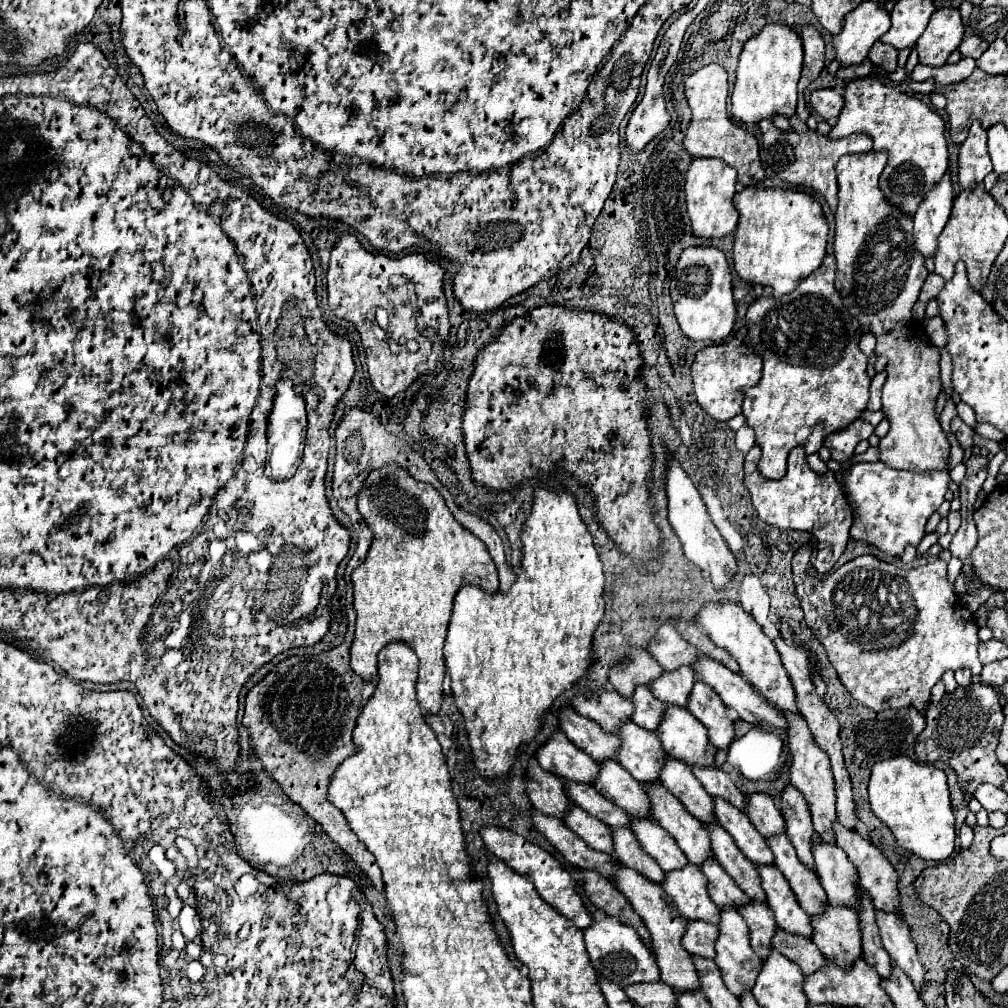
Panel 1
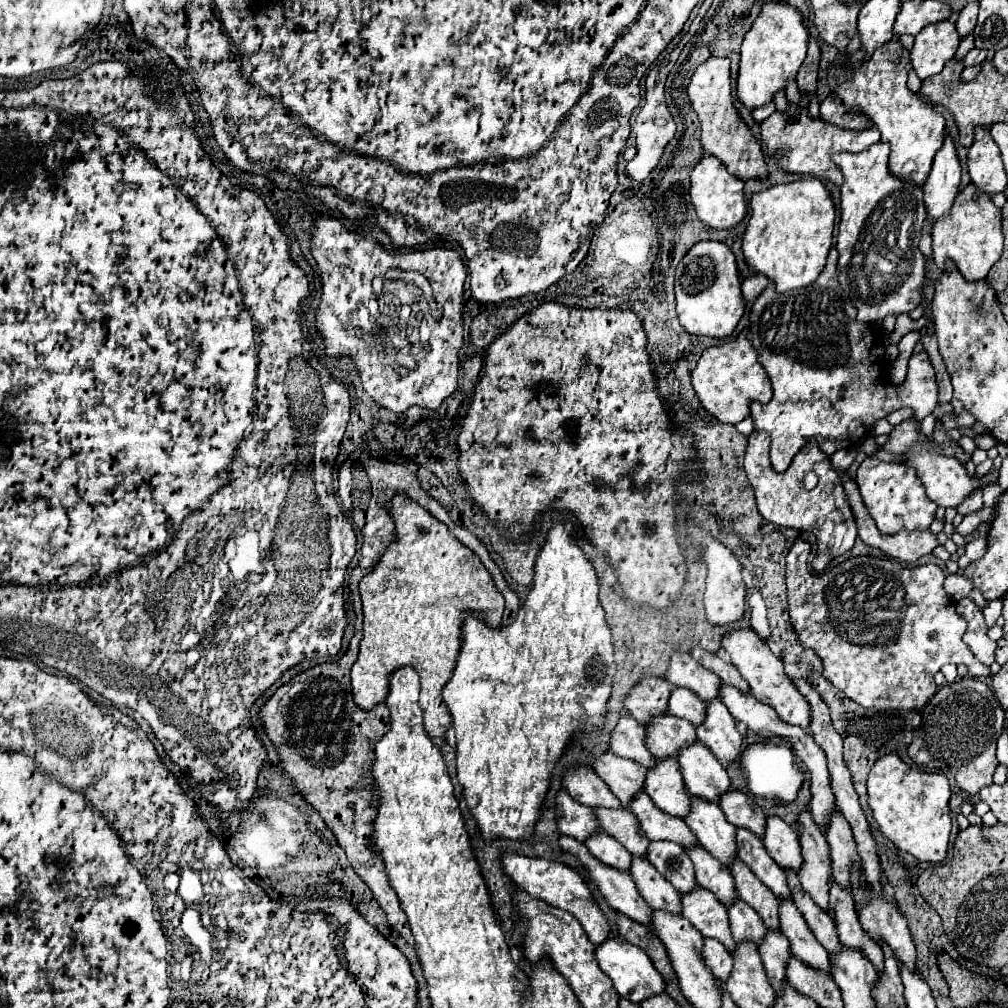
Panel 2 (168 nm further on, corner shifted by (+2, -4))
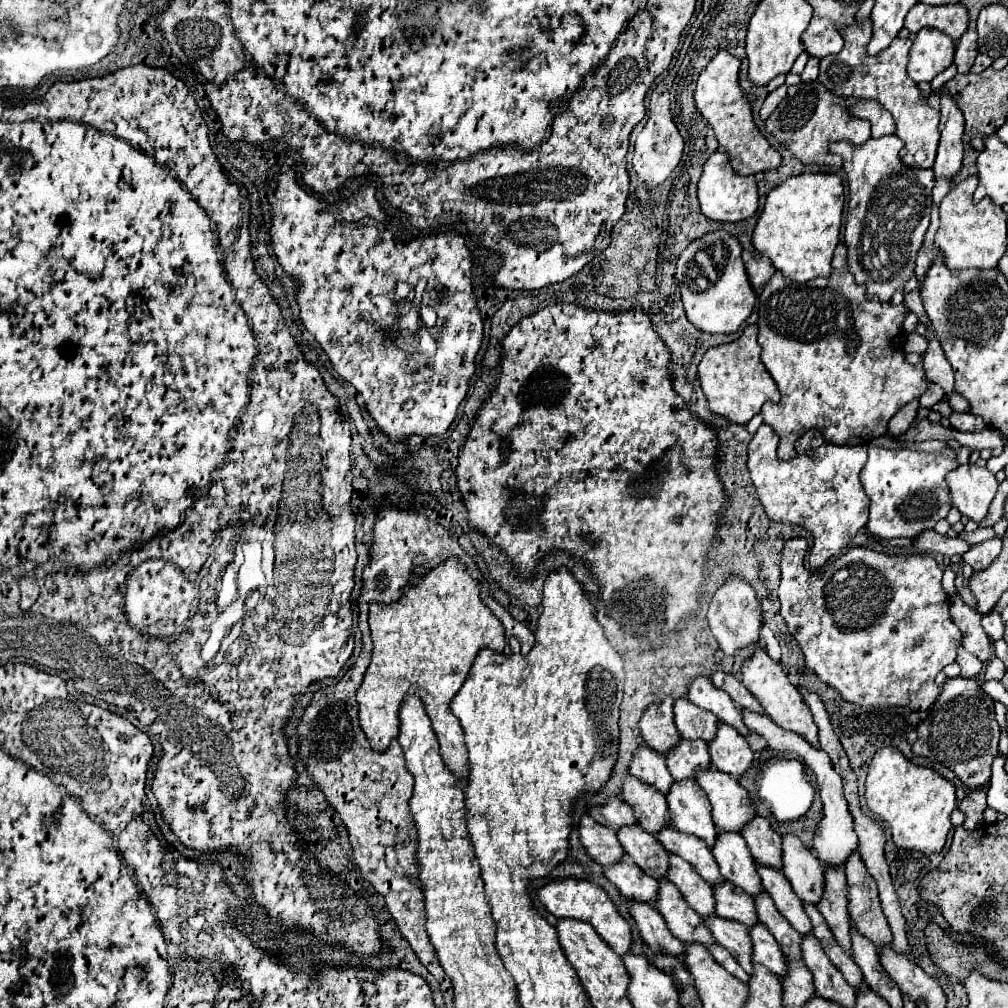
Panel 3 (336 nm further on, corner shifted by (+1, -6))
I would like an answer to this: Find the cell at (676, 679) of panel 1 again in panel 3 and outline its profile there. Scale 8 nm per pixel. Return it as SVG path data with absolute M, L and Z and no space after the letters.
M679 698L673 708L675 708L675 726L683 738L703 740L707 744L715 738L717 734L715 714L695 706L687 698Z

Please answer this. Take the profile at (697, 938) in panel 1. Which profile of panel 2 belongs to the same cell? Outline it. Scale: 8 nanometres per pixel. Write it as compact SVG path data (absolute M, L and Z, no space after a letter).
M704 938L702 958L704 958L704 964L708 966L708 970L724 982L726 976L730 974L730 954L724 948L724 944L720 944L714 938Z

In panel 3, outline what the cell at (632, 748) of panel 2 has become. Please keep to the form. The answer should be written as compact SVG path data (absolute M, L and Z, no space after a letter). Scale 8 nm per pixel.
M641 746L635 752L631 762L631 774L649 786L655 786L663 794L667 794L673 784L673 776L665 766L665 758L647 746Z

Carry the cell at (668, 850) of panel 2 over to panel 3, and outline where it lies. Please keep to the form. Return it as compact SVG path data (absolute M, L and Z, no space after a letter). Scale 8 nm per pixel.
M671 854L671 870L667 872L667 878L681 890L687 904L701 918L715 916L715 898L711 886L707 886L707 882L703 882L703 878L699 878L699 874L695 874L695 870L683 862L683 858Z

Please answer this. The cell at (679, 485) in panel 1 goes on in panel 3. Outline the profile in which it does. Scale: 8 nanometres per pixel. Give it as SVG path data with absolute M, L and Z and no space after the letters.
M731 576L725 582L725 586L717 590L717 594L713 596L713 602L709 606L707 618L709 618L709 626L711 626L713 636L717 638L719 648L729 656L735 656L741 648L745 648L753 642L759 642L759 628L763 624L761 606L755 598L753 588L735 576Z

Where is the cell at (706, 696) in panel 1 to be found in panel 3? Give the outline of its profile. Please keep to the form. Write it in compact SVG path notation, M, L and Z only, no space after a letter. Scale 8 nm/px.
M719 722L715 742L709 744L709 754L713 768L731 776L743 776L753 764L753 750L747 740L723 722Z

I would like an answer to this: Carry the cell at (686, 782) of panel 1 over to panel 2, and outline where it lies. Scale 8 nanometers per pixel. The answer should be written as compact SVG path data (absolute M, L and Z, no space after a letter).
M690 796L690 810L684 816L684 822L696 834L698 842L712 856L718 856L722 864L728 866L736 858L736 828L726 820L716 802Z

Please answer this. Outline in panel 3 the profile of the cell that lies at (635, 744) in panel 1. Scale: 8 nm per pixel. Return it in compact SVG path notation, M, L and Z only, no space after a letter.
M695 780L673 782L667 804L675 830L701 838L707 848L715 844L717 828L711 822L711 804Z

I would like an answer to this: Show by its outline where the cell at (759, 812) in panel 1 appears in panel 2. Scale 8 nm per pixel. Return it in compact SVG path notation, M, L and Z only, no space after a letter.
M766 816L766 832L762 836L762 842L780 868L798 870L802 866L798 834L782 818Z

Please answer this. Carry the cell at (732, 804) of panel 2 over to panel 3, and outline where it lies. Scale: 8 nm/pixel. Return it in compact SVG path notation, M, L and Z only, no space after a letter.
M757 816L755 820L751 820L741 830L741 836L747 840L747 846L757 864L763 864L763 866L769 866L775 870L783 868L781 836L771 828L767 818Z

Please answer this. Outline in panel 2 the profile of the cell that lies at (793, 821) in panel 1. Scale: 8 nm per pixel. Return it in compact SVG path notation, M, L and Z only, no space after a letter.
M802 810L798 814L798 826L804 858L798 870L800 884L822 910L828 910L828 882L832 872L824 832L814 824L810 810Z

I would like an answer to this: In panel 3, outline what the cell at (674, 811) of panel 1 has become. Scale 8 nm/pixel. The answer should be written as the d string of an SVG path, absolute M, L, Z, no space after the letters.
M723 882L723 886L713 888L715 890L715 900L717 900L717 914L727 920L735 920L739 924L745 924L747 928L755 926L757 912L755 912L755 902L749 894L743 894L737 886L731 886L731 882Z

